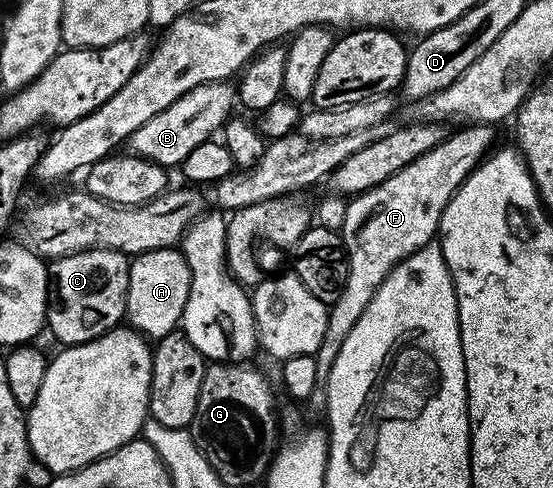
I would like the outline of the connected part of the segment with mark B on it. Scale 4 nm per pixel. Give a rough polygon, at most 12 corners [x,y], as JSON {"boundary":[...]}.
{"boundary":[[236,86],[181,95],[133,131],[130,152],[182,166],[236,108]]}

